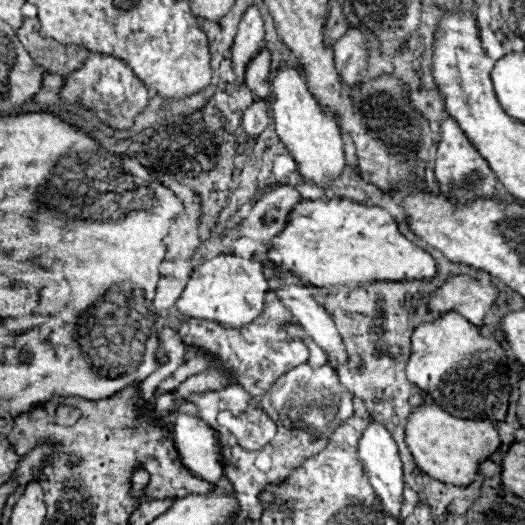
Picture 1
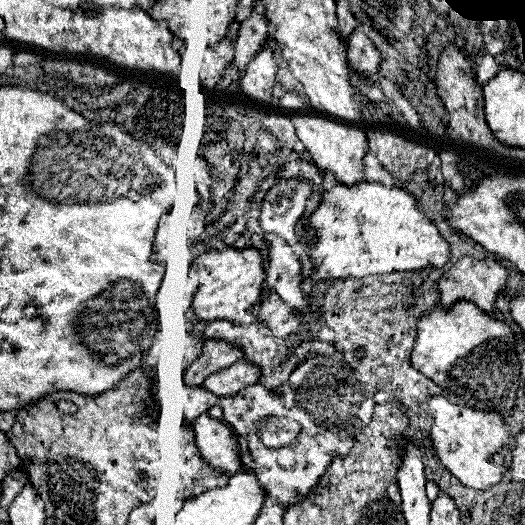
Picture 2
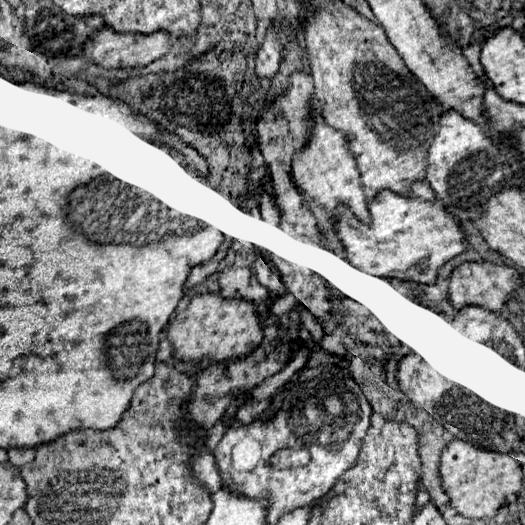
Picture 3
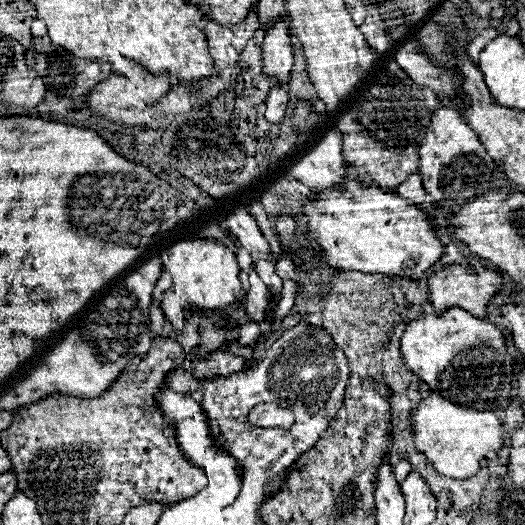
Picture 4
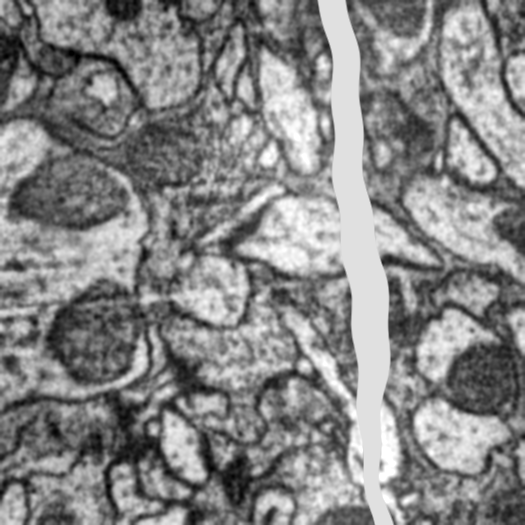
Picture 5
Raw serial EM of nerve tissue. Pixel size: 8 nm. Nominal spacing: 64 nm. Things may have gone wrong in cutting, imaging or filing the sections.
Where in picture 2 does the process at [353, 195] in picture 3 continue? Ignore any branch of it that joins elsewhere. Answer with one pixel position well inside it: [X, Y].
[338, 144]

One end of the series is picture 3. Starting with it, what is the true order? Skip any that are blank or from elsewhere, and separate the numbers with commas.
3, 4, 2, 1, 5

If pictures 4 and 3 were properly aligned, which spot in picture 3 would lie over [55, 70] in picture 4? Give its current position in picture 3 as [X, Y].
[42, 28]

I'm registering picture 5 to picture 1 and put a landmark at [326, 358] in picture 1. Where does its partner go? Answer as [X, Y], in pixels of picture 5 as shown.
[309, 361]

